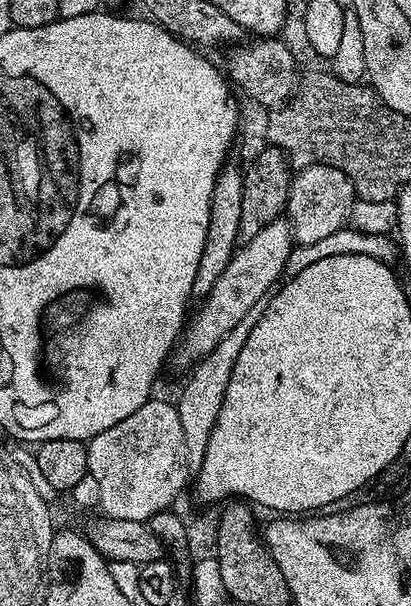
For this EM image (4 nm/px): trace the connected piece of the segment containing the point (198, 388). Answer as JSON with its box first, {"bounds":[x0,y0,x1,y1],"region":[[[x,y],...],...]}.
{"bounds":[175,298,269,471],"region":[[[269,298],[259,300],[243,315],[243,320],[215,344],[215,348],[206,358],[192,367],[189,379],[181,390],[181,395],[175,398],[179,412],[179,424],[183,424],[183,440],[187,447],[187,464],[190,471],[200,470],[203,456],[207,452],[207,440],[211,440],[211,432],[215,428],[215,420],[219,420],[219,408],[223,408],[223,396],[227,392],[227,380],[231,380],[231,368],[235,368],[235,360],[239,360],[239,352],[243,344],[247,344],[247,336],[251,336],[251,328],[259,324],[259,316],[267,308]]]}

